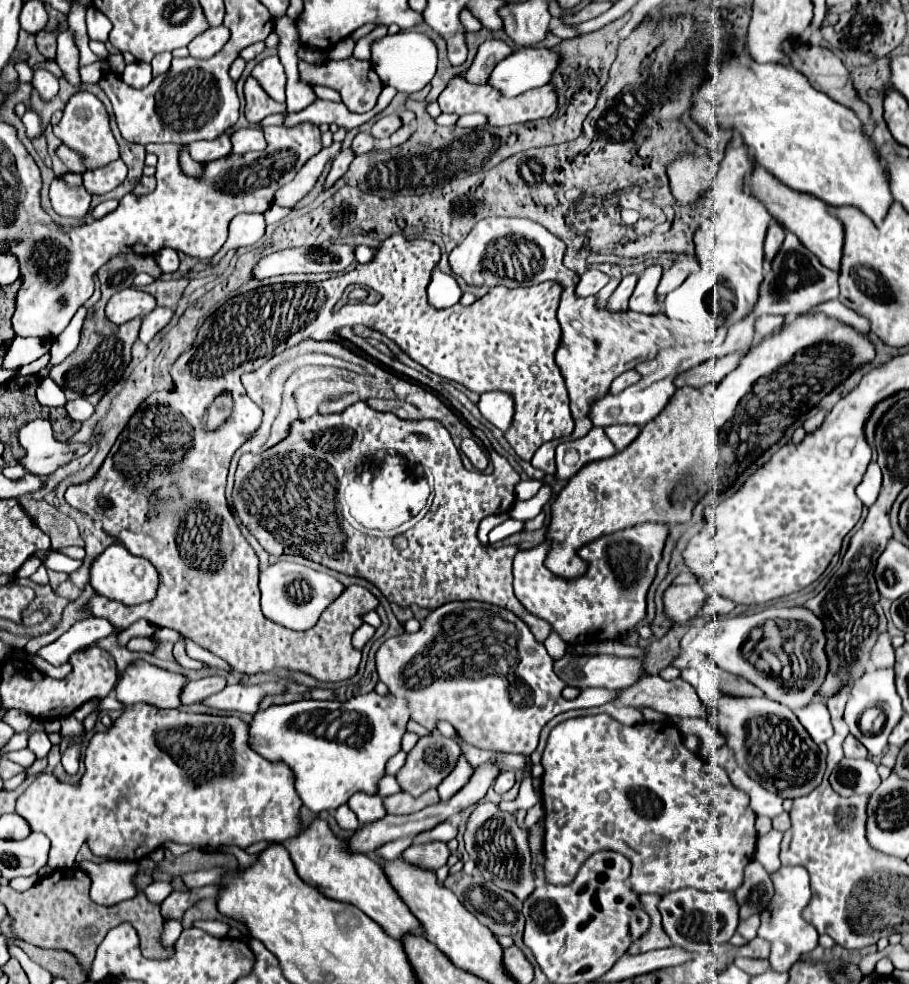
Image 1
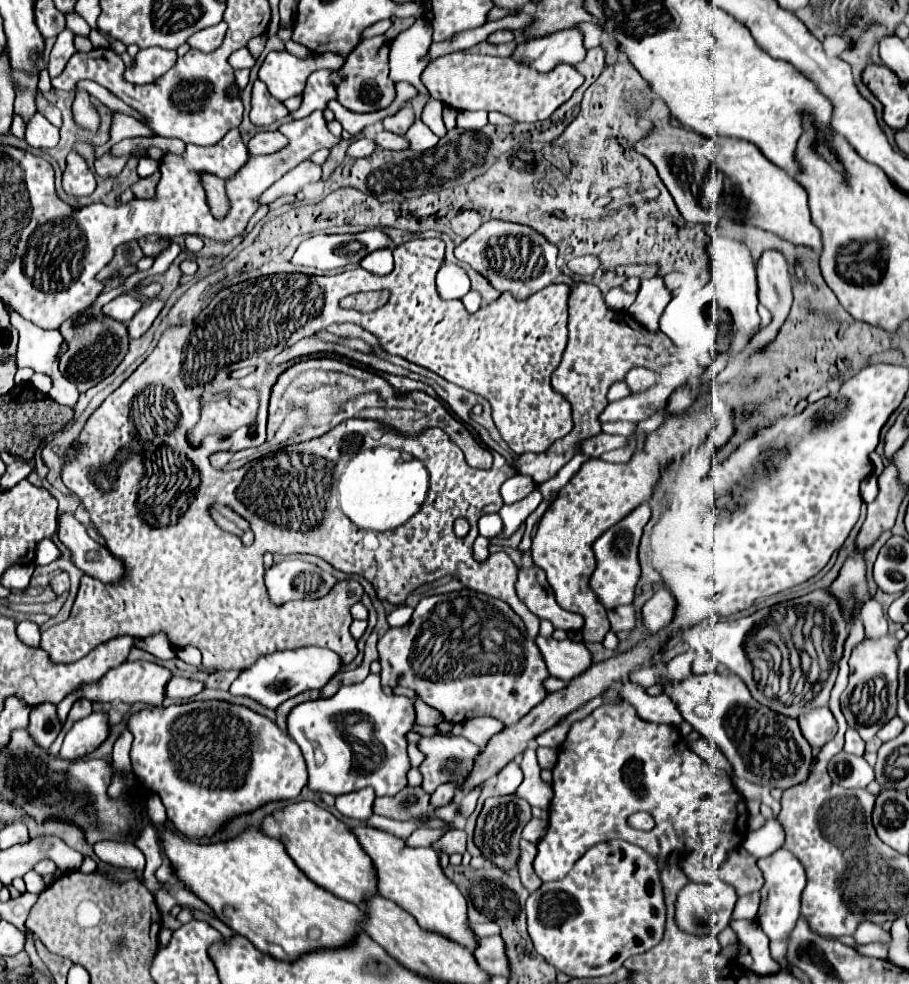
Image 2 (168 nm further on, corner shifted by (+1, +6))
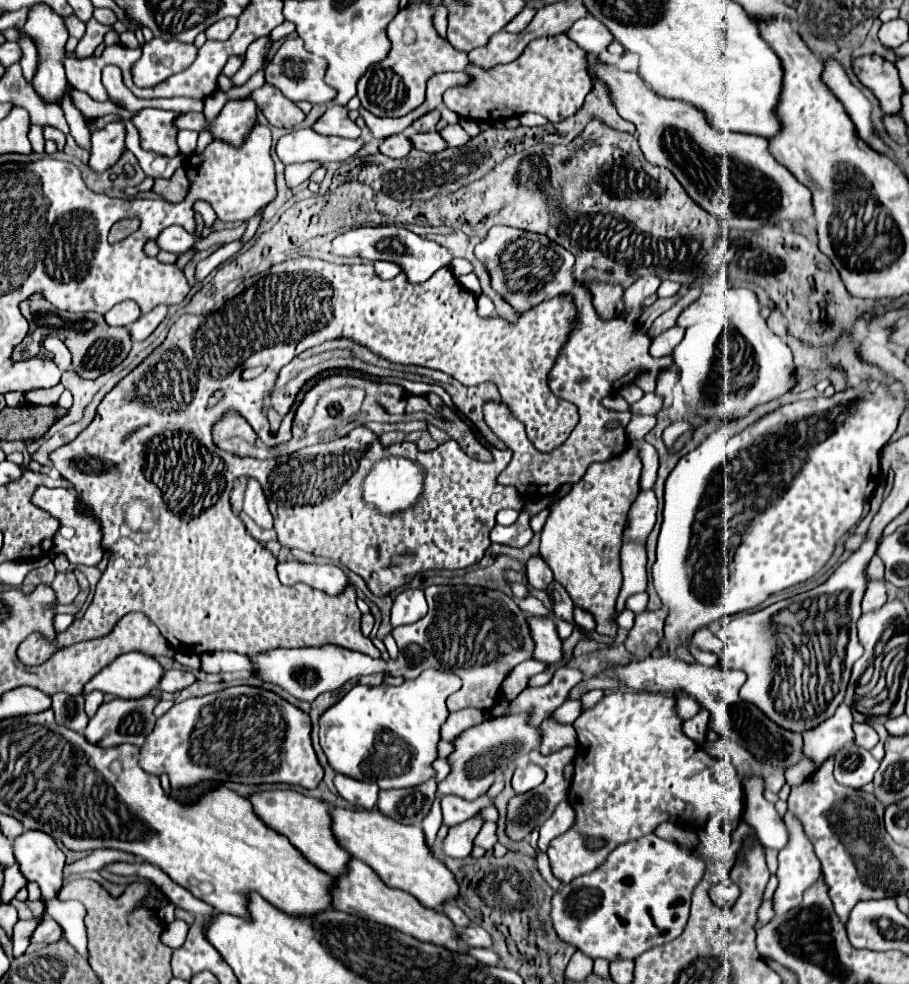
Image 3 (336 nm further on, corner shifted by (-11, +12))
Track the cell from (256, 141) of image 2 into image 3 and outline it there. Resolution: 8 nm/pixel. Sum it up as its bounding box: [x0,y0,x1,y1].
[276,129,366,165]

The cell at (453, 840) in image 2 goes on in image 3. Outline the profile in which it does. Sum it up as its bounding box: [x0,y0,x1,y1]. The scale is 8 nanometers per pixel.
[476,821,498,851]

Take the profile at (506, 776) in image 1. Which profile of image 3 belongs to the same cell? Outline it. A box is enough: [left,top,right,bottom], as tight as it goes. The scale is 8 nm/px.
[512,763,546,793]

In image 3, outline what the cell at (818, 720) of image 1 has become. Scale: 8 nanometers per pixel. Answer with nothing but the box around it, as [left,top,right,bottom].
[802,703,854,769]

